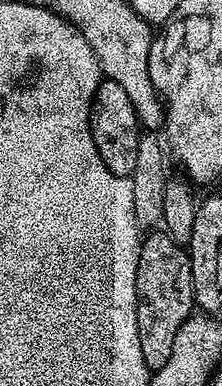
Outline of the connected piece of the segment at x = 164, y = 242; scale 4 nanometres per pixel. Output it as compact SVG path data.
M166 232L151 234L148 238L146 235L139 248L137 264L137 336L141 336L141 356L145 356L148 370L165 368L181 324L187 322L195 309L190 253Z

